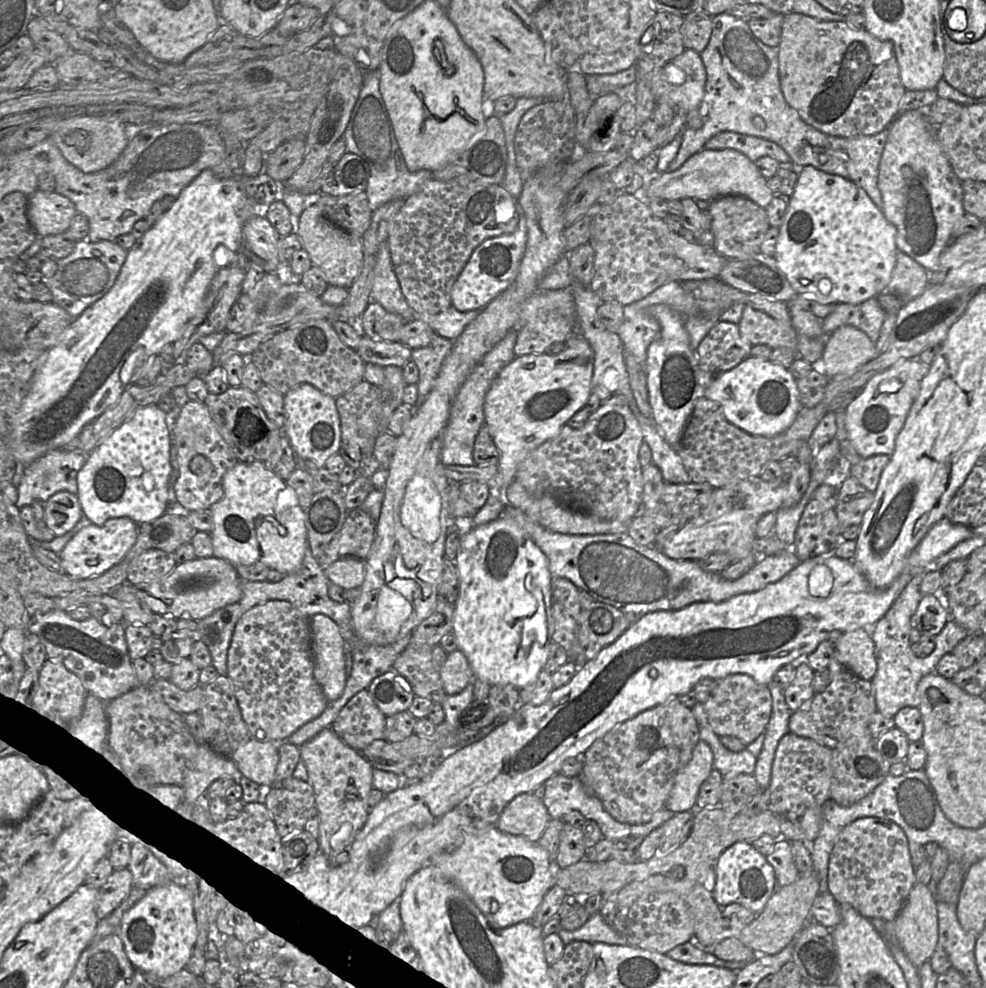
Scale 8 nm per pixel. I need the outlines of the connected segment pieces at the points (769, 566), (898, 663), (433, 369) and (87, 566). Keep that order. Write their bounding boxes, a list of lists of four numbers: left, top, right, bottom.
[[512,438,839,617],[871,561,970,718],[411,333,453,410],[59,517,139,580]]

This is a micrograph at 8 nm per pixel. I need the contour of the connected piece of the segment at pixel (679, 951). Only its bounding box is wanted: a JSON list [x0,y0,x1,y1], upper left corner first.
[666,941,748,972]

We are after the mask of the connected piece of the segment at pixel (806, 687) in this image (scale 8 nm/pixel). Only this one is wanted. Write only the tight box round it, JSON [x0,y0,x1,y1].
[783,660,815,712]

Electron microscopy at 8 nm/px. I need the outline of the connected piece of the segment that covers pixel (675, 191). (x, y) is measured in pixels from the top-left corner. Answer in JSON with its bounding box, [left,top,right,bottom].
[647,149,773,208]

